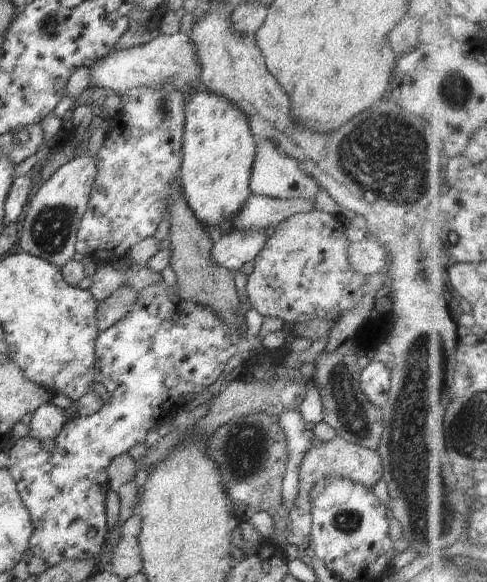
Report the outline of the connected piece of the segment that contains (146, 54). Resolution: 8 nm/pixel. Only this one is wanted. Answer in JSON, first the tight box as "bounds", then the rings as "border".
{"bounds":[90,32,201,95],"border":[[[178,32],[172,35],[159,34],[147,43],[117,50],[95,62],[91,67],[90,85],[108,89],[111,93],[121,95],[128,89],[145,86],[173,84],[199,87],[198,77],[201,68],[198,65],[196,45],[192,39]]]}

